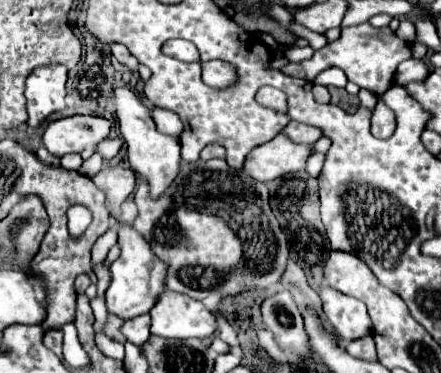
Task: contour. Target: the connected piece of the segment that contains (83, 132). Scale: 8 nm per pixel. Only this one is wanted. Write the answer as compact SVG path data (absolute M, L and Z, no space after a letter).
M98 115L62 117L46 127L42 143L52 155L62 157L66 153L80 153L82 149L100 143L110 133L110 129L112 121L106 117Z

